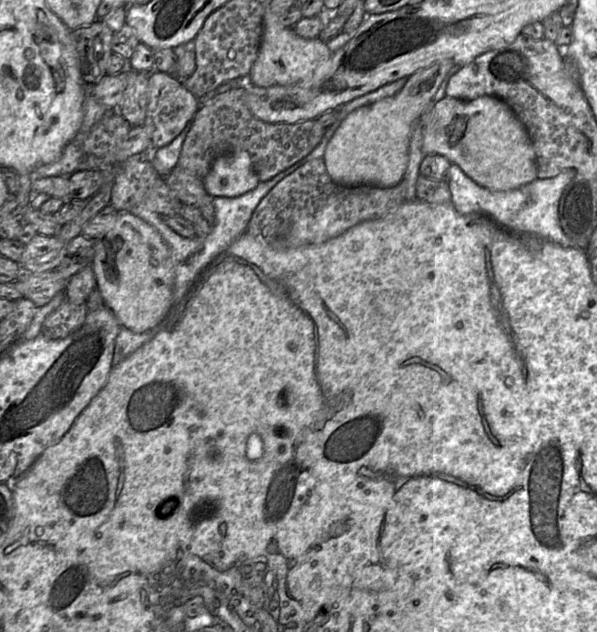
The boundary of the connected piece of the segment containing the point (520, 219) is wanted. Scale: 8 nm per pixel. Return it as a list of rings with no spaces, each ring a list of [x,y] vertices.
[[[451,163],[448,186],[451,193],[451,204],[458,213],[462,215],[489,215],[492,219],[496,220],[509,231],[518,232],[520,234],[528,234],[539,239],[571,248],[574,247],[574,243],[568,238],[560,226],[558,208],[559,204],[567,205],[567,203],[559,202],[574,177],[575,172],[571,169],[567,169],[552,178],[542,179],[537,177],[531,183],[522,187],[525,188],[523,190],[516,189],[511,191],[495,191],[479,185],[467,174],[465,174],[457,164]]]

